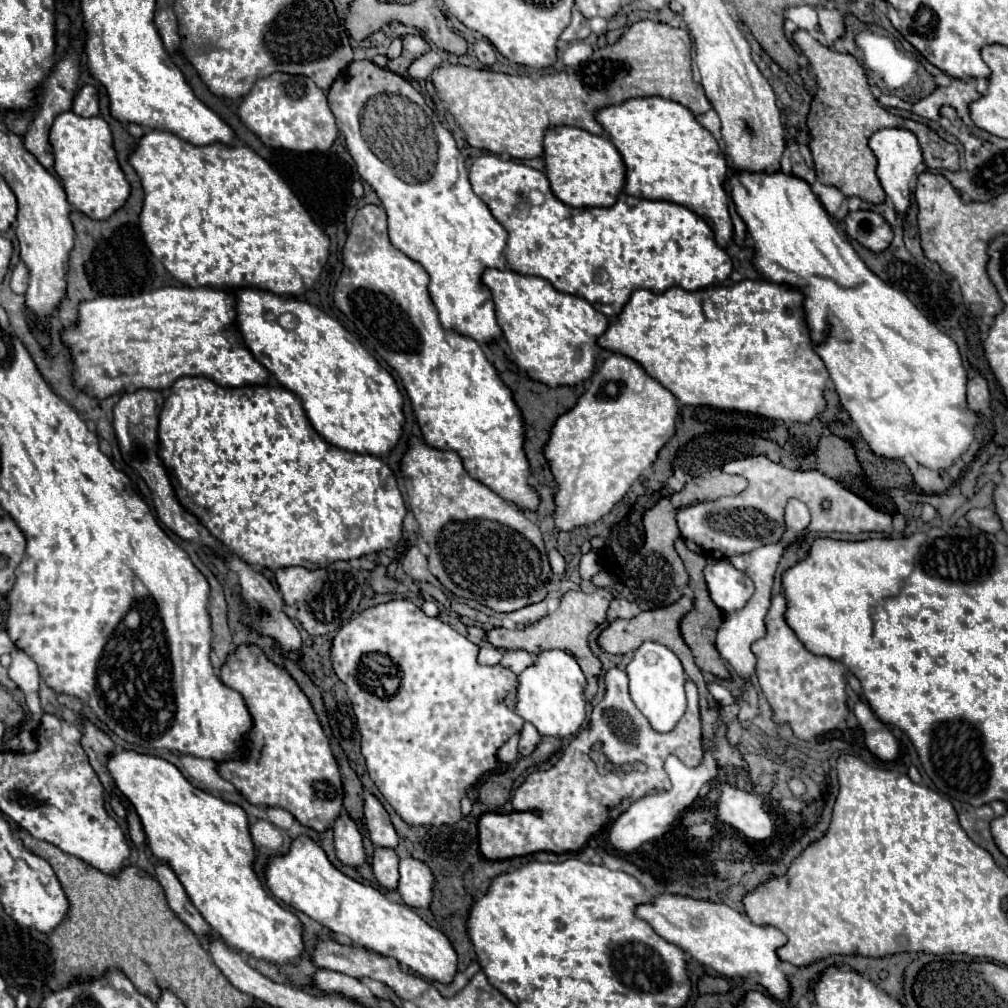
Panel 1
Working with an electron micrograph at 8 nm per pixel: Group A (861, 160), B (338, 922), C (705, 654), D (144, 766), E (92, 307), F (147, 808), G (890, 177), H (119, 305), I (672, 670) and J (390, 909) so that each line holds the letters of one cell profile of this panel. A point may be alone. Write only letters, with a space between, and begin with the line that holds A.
A
B J
C
D F
E H
G
I

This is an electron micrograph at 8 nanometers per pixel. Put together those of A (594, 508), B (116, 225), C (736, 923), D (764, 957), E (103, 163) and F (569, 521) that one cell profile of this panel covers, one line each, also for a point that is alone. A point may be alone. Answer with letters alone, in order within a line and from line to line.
A F
B
C D
E

